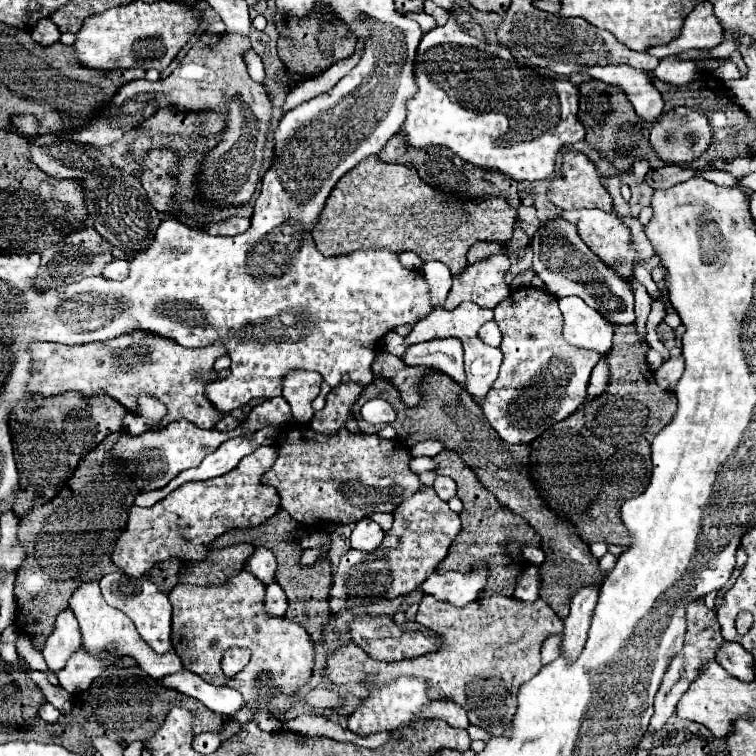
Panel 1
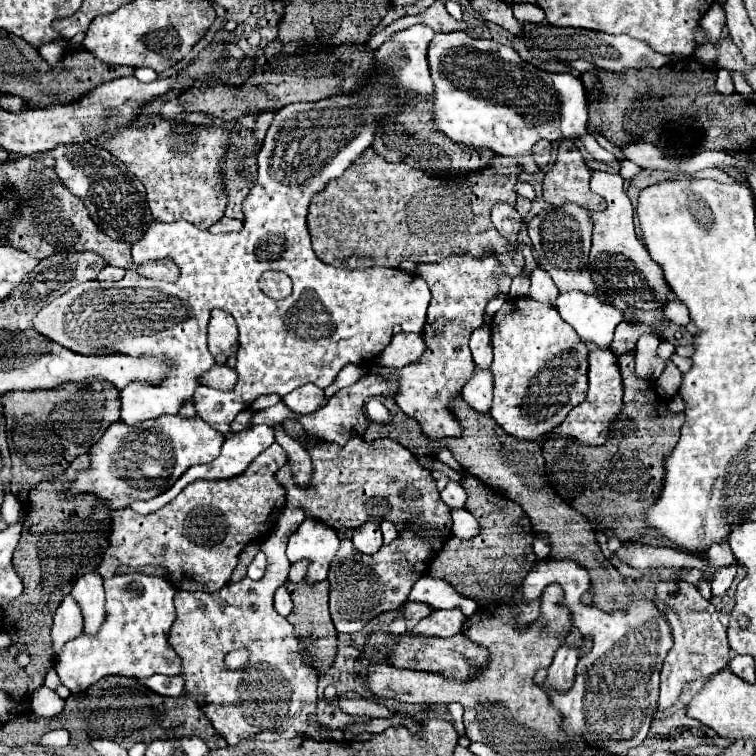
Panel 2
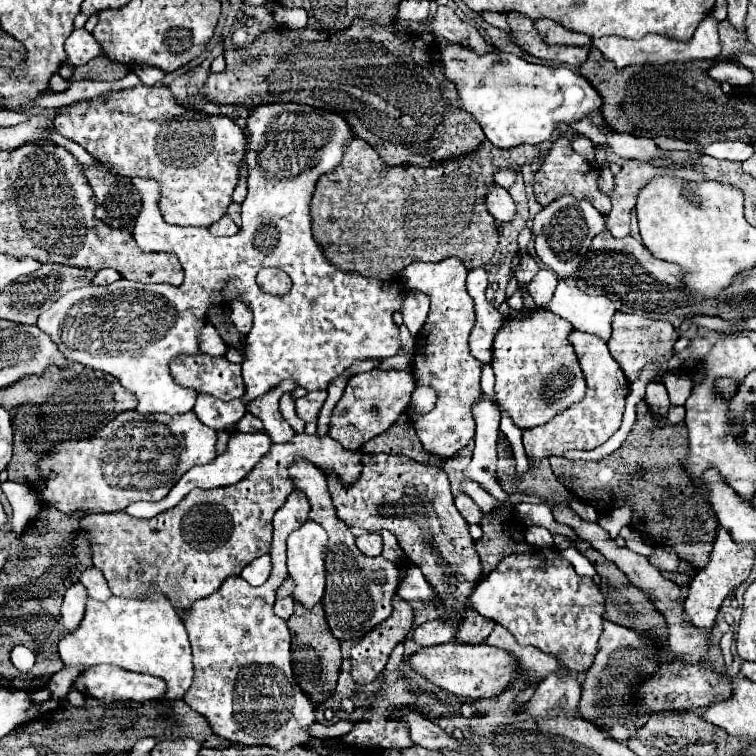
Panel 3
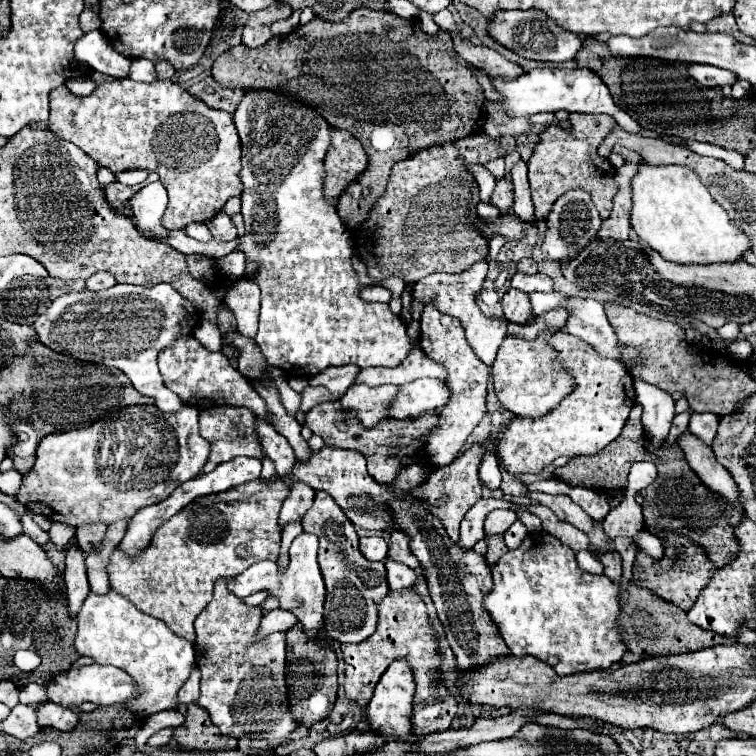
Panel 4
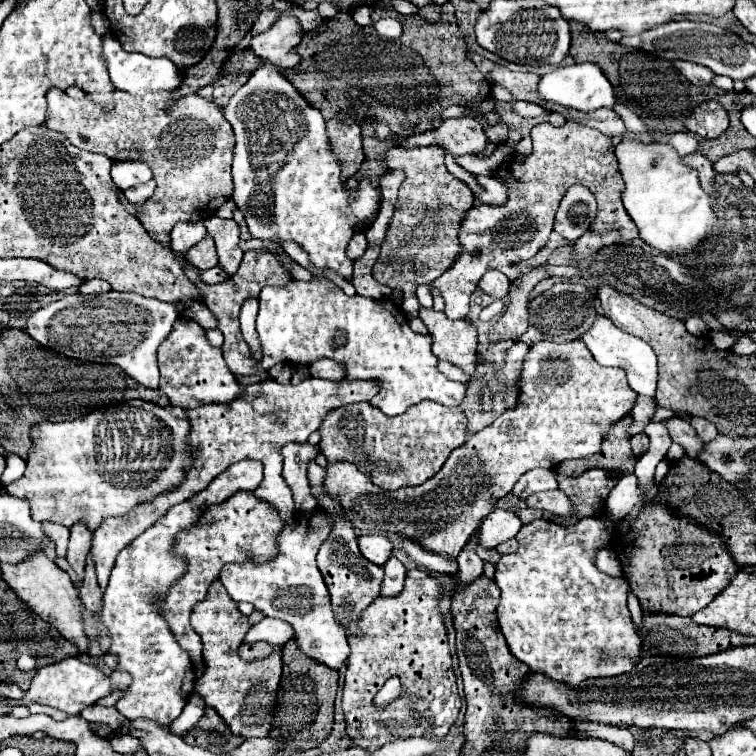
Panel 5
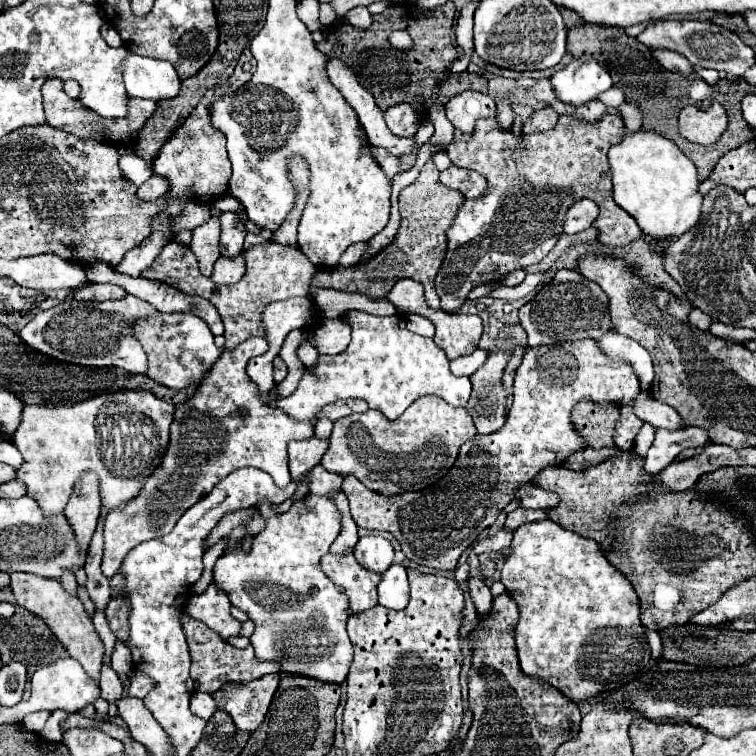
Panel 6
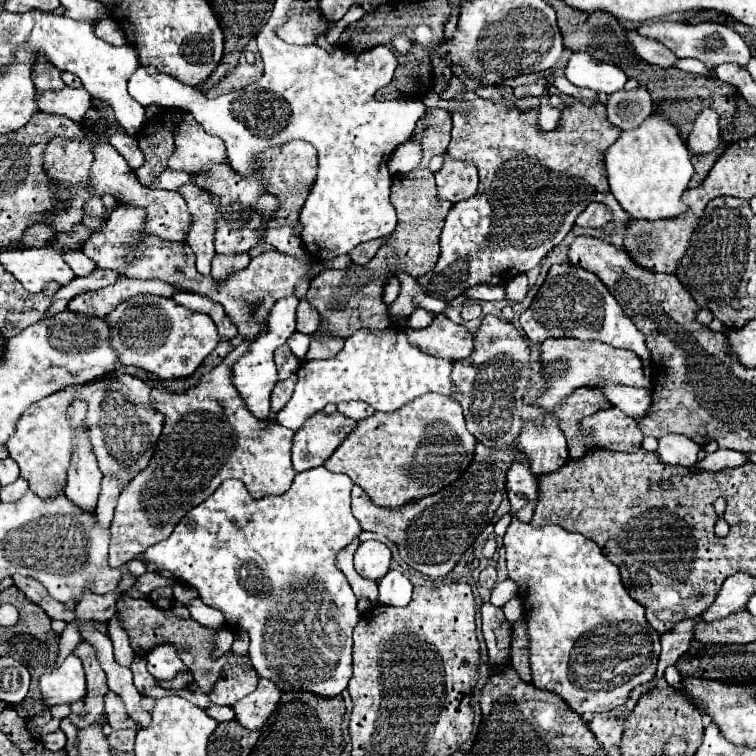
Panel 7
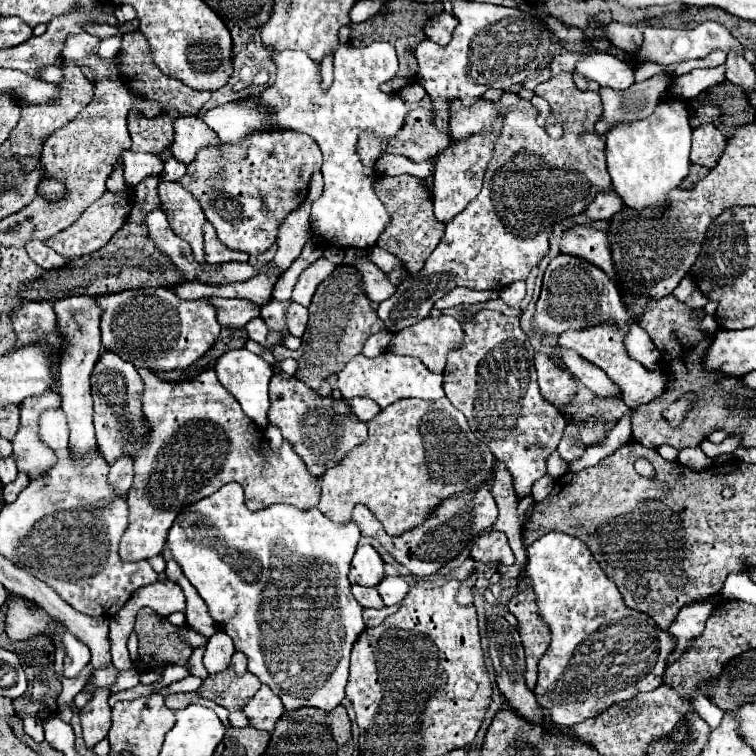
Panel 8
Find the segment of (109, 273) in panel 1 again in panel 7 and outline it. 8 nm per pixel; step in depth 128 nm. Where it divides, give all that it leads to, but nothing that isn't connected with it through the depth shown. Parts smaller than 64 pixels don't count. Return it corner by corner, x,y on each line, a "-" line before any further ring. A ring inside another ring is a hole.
122,276
116,284
106,286
102,290
78,294
68,302
68,310
74,314
82,314
88,318
104,318
110,314
122,300
136,294
158,294
158,296
174,296
180,292
176,286
162,280
134,280

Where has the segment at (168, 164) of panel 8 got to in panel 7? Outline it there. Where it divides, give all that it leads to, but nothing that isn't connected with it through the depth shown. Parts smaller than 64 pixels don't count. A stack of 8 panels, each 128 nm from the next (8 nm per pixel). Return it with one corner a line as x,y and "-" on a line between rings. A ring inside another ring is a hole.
166,168
154,184
150,184
150,188
164,188
164,190
176,190
178,186
184,186
190,182
190,176
186,172
180,172
180,170
170,170

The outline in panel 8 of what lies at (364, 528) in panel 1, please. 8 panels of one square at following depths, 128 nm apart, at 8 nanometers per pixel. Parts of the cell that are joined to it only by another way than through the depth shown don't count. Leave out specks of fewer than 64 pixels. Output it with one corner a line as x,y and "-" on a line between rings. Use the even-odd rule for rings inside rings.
360,546
354,554
348,580
360,586
376,586
384,578
384,562
372,546

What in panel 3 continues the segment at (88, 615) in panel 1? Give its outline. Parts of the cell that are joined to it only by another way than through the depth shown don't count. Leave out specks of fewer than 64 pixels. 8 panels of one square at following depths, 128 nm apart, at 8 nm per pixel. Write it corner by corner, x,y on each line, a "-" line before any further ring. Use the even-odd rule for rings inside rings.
90,566
90,568
86,568
86,570
82,572
80,582
86,586
90,598
106,600
106,598
112,596
112,592
110,592
110,588
108,588
108,584
106,584
104,574
102,574
98,568
94,568
94,566

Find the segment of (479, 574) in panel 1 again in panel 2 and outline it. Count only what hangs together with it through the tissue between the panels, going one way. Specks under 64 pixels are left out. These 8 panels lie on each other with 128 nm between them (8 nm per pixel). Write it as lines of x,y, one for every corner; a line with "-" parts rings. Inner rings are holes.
422,576
422,580
418,580
410,594
408,594
408,600
410,602
422,602
422,604
428,604
430,608
434,610
440,610
440,608
456,608
460,606
460,610
464,612
466,618
470,618
476,610
478,610
478,604
472,600
472,598
466,598
466,596
460,596
458,592
454,592
454,588
450,588
450,584
446,584
444,580
438,580
438,578
432,578
432,576

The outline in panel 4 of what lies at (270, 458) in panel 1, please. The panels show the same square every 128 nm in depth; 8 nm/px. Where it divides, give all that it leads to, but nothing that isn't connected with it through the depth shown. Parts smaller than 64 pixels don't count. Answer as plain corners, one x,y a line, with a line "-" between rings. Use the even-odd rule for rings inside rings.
326,448
318,454
312,454
308,462
296,462
294,472
290,480
302,480
314,490
328,492
338,506
344,510
344,514
350,518
350,522
364,530
394,530
394,512
390,512
390,504
394,498
402,498
402,490
388,490
380,486
370,474
366,472
366,462
360,452
352,450
336,450
-
278,476
274,484
256,480
236,492
210,496
214,504
210,502
208,508
198,500
188,504
158,528
152,544
138,556
128,558
120,548
114,550
108,566
112,588
142,612
164,620
176,636
194,644
194,620
212,600
214,582
242,574
256,562
278,560
282,536
278,514
288,492
288,480
-
84,524
82,528
76,530
76,540
84,554
96,552
98,544
102,542
102,536
106,534
106,528
108,528
106,524

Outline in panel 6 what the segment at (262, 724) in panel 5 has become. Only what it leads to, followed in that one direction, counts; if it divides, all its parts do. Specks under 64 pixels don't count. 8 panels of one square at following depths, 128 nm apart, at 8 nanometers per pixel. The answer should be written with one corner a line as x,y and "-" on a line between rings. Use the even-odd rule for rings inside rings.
210,584
202,596
190,596
184,604
184,612
210,626
224,640
240,634
242,624
230,616
228,596
224,592
218,592
214,584
-
270,674
248,684
224,684
212,698
220,710
232,716
238,730
254,732
264,722
278,684
280,676

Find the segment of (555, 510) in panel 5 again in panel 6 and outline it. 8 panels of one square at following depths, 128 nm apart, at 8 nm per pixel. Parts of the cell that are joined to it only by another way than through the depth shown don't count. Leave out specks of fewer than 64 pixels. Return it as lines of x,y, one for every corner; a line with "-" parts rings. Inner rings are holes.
522,484
516,492
516,500
520,508
554,508
558,504
558,496
534,484

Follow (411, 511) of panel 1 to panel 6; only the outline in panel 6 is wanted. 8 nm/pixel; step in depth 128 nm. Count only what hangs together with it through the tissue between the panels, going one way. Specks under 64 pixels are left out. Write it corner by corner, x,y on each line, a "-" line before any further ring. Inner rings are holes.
326,554
322,558
322,570
334,584
338,584
350,600
352,612
364,612
378,604
376,600
376,586
380,582
380,576
374,572
366,572
354,558
354,554
346,556
334,556

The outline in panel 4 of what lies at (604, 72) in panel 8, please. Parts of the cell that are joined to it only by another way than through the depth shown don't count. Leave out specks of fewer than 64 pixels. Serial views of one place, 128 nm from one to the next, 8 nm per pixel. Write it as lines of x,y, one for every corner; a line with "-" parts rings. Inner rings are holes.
536,68
530,70
528,74
520,76
514,82
504,82
504,80
494,80
492,82
494,88
504,96
504,102
494,102
498,106
502,106
512,118
508,124
504,126
496,126
492,120
484,120
484,132
492,138
500,138
500,136
518,136
518,134
528,134
532,130
532,124
528,120
528,116
538,114
538,112
556,112
556,110
568,110
568,112
586,112
586,114
608,114
612,116
626,132
636,132
636,134
644,134
650,138
660,138
656,132
650,130
642,130
638,126
638,122
622,112
612,96
606,84
602,84
600,76
594,76
594,72
590,68

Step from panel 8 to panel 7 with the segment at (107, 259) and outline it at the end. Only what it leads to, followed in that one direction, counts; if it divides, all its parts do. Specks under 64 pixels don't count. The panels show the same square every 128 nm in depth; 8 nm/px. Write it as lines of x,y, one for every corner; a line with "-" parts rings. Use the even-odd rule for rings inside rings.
164,108
158,116
160,118
154,116
148,120
144,130
138,134
138,146
144,152
146,162
136,170
136,176
144,186
150,186
152,180
166,170
168,158
174,152
174,124
180,120
182,110

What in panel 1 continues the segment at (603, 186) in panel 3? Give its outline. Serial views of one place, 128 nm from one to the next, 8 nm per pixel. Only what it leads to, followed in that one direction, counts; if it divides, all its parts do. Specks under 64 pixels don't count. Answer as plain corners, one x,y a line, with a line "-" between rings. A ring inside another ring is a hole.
570,210
570,212
562,212
560,216
578,226
578,234
582,236
582,240
586,240
588,248
608,268
612,268
620,278
632,282
632,278
634,278
634,264
640,258
638,258
638,254
636,254
636,250
632,246
630,228
624,224
622,216
616,210
610,210
610,212
604,212
604,210

